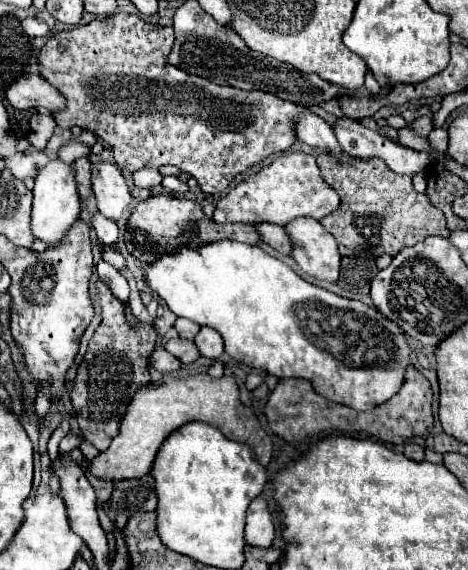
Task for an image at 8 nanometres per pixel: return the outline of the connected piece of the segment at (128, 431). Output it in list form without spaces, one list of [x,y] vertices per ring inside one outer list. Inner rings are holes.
[[[200,373],[194,377],[186,377],[186,379],[166,377],[158,383],[150,383],[138,389],[120,421],[118,435],[112,439],[106,451],[98,453],[98,457],[94,457],[88,463],[88,469],[94,477],[102,481],[142,477],[150,473],[162,441],[174,429],[190,421],[204,421],[204,423],[218,427],[228,439],[252,447],[252,451],[262,466],[267,466],[270,462],[272,441],[265,430],[260,427],[256,415],[246,405],[240,403],[236,381],[232,377],[212,379],[208,373]],[[253,435],[266,435],[266,437]]]

